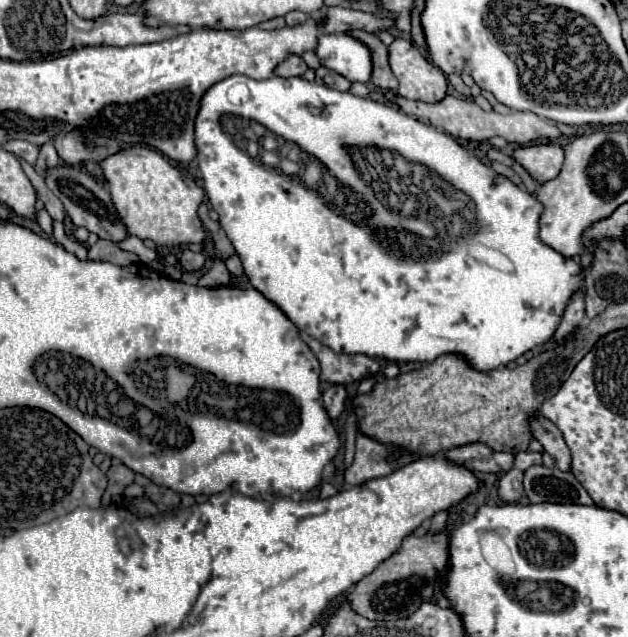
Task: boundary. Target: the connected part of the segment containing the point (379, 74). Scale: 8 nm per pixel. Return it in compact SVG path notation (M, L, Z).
M355 30L351 32L351 36L359 38L361 42L365 42L373 54L373 78L371 82L383 90L391 90L395 92L399 82L397 82L397 76L391 72L391 66L389 66L389 52L387 52L387 46L375 36L375 34L369 34L365 30Z

